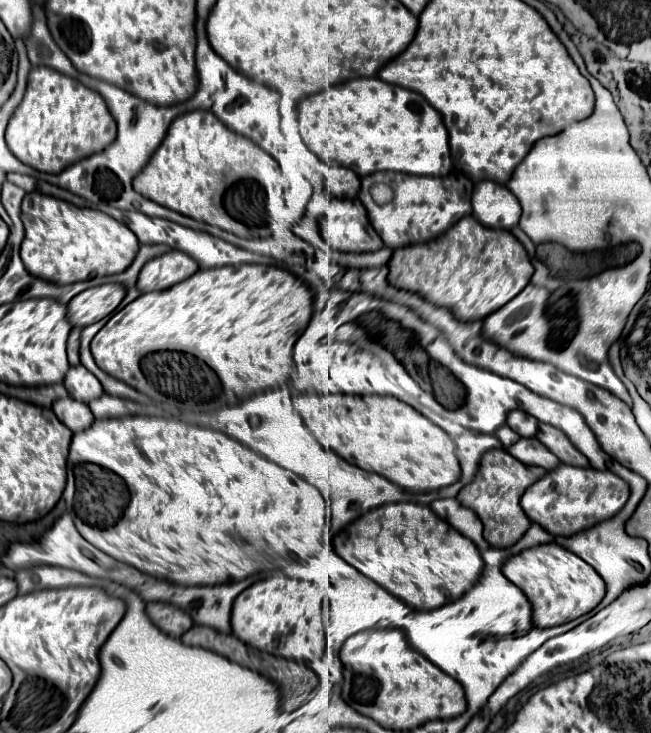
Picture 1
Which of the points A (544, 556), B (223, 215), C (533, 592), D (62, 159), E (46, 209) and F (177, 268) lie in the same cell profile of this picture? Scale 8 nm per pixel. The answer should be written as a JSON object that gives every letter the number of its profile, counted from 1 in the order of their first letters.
{"A":1,"B":2,"C":1,"D":3,"E":4,"F":5}

